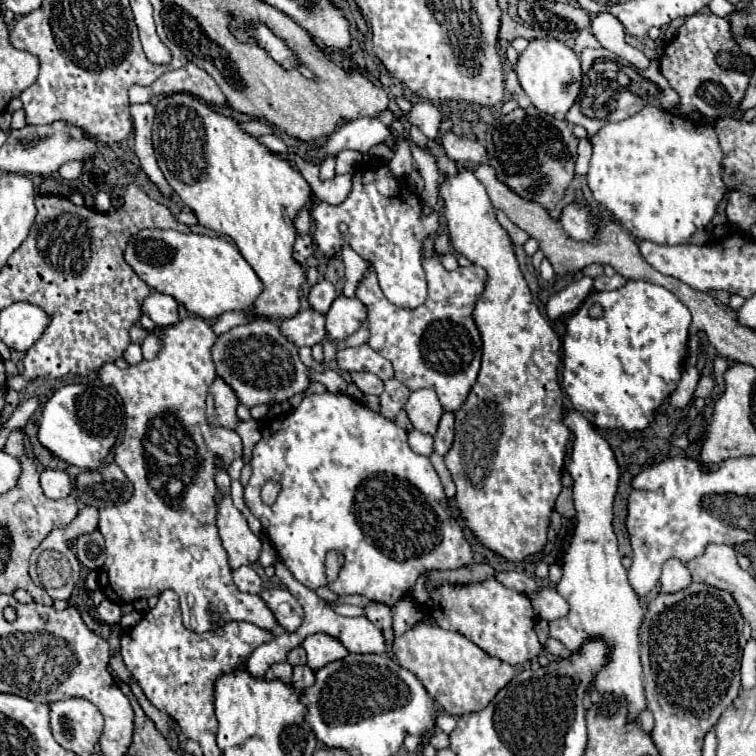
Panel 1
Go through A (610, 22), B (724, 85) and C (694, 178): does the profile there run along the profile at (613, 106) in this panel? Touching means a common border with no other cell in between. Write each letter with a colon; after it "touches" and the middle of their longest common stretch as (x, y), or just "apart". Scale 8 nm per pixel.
A: touches (626, 60)
B: touches (669, 85)
C: touches (634, 114)

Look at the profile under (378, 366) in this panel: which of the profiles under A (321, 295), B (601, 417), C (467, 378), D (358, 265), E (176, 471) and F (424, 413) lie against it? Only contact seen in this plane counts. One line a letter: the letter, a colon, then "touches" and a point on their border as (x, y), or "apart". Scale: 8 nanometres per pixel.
A: apart
B: apart
C: touches (382, 357)
D: apart
E: apart
F: apart

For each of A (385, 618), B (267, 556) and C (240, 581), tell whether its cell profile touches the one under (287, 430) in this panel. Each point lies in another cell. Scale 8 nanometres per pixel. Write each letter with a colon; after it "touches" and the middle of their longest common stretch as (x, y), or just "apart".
A: touches (381, 603)
B: touches (273, 546)
C: apart

